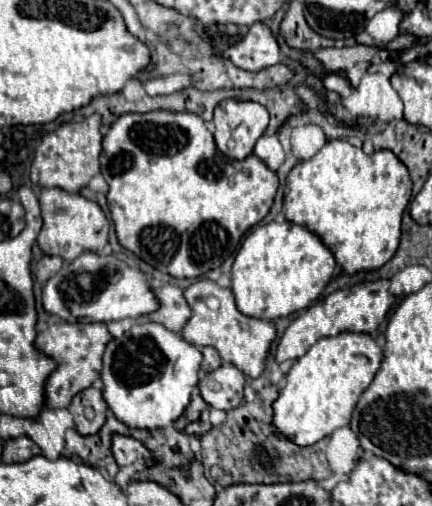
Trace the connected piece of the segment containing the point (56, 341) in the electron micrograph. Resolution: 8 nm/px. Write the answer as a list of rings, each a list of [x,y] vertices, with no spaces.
[[[80,322],[52,324],[50,328],[46,328],[36,336],[34,348],[56,362],[56,370],[48,376],[44,384],[44,408],[68,408],[76,394],[88,390],[100,378],[102,354],[110,340],[112,336],[106,330],[106,324],[80,324]]]

